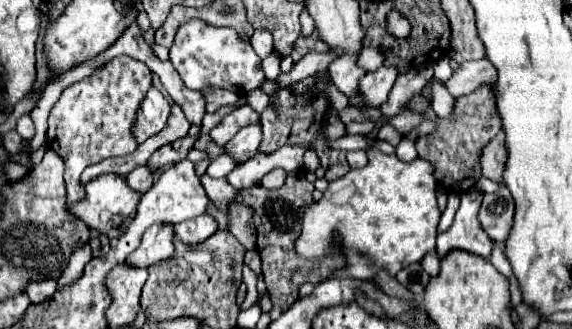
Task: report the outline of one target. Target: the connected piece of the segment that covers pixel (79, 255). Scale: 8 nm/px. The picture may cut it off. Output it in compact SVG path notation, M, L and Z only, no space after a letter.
M88 245L82 247L82 249L76 249L76 251L72 253L72 257L70 257L70 263L68 263L66 271L64 271L62 277L58 279L58 291L64 289L66 285L74 283L74 281L82 275L82 271L84 271L84 267L86 267L86 263L88 263L90 259L92 259L92 253L90 253L90 247L88 247Z

